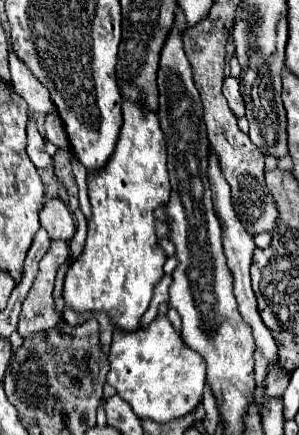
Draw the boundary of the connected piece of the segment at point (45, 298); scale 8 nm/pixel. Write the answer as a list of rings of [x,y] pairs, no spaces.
[[[52,241],[52,247],[42,257],[40,271],[22,303],[22,311],[18,319],[18,333],[24,339],[34,333],[48,331],[60,321],[54,309],[52,291],[54,291],[54,279],[58,267],[68,259],[68,255],[70,255],[70,247],[64,241]]]

